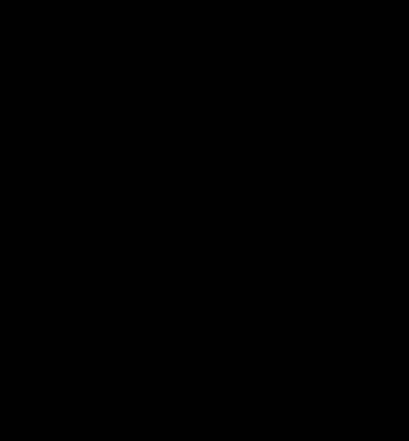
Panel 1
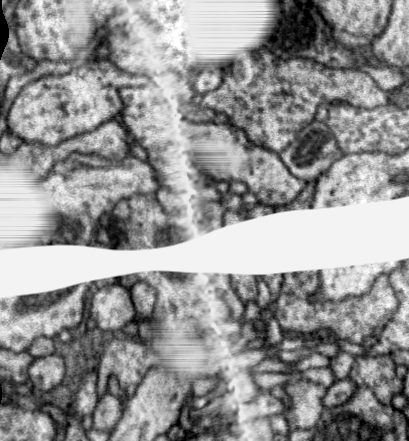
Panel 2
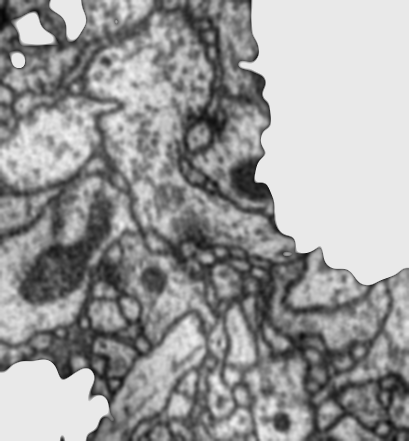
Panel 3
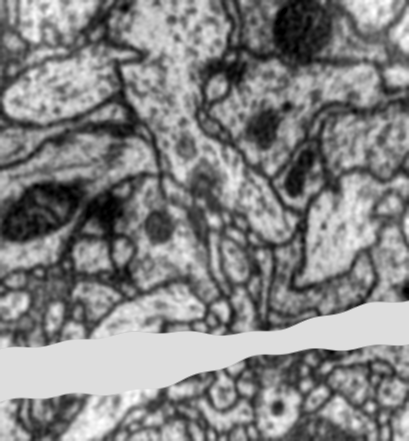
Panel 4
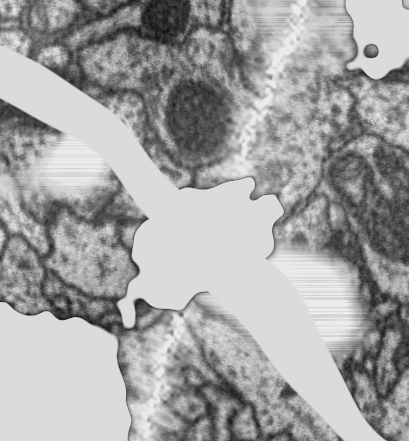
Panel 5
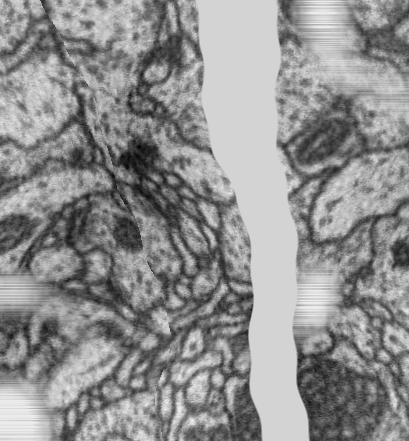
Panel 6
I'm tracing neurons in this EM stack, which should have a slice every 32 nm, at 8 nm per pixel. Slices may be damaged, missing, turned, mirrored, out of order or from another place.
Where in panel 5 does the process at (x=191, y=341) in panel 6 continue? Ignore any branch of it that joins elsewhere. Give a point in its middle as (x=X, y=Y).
(x=189, y=404)

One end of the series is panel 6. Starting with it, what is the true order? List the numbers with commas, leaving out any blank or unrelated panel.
6, 2, 4, 3, 5

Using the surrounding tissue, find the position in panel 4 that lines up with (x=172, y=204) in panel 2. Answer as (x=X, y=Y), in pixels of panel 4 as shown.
(x=170, y=192)

